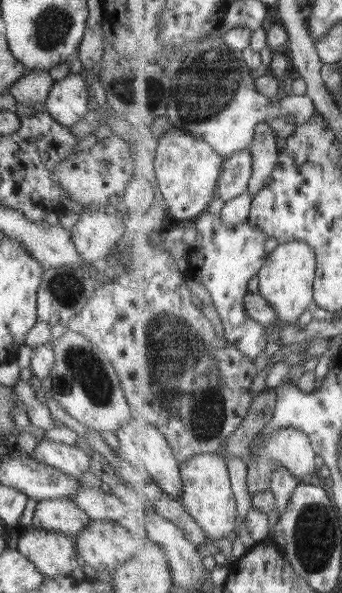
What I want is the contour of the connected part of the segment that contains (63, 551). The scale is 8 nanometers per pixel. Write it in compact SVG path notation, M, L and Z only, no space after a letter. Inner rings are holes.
M28 528L17 549L45 576L69 576L79 566L75 539L63 532Z

